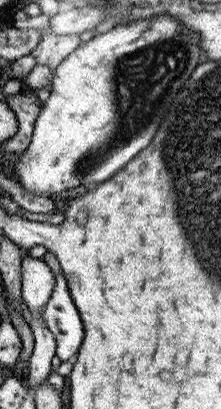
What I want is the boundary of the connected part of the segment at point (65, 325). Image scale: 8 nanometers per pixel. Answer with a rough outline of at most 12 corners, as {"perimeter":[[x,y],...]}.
{"perimeter":[[46,251],[54,286],[42,311],[65,361],[83,339],[79,312],[57,259]]}

